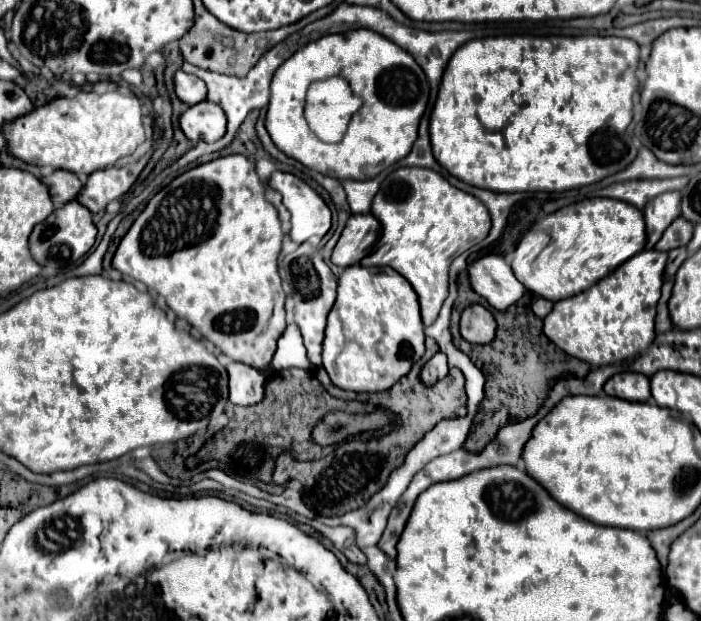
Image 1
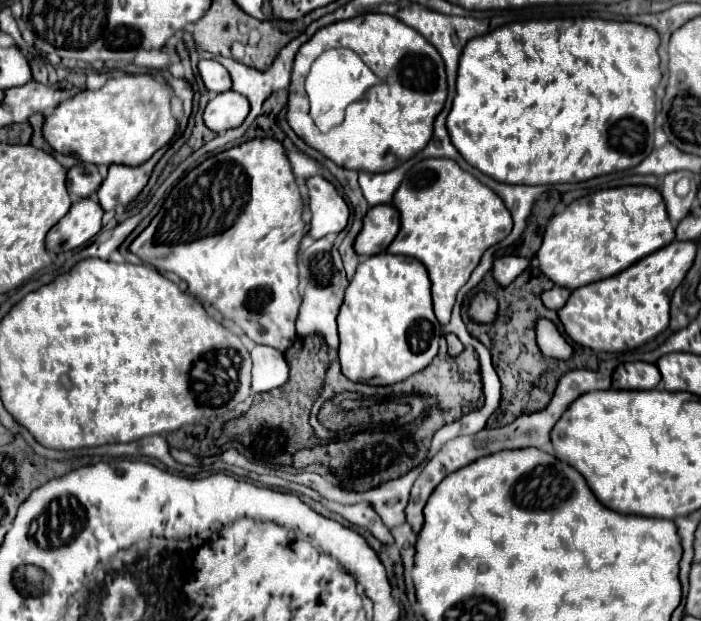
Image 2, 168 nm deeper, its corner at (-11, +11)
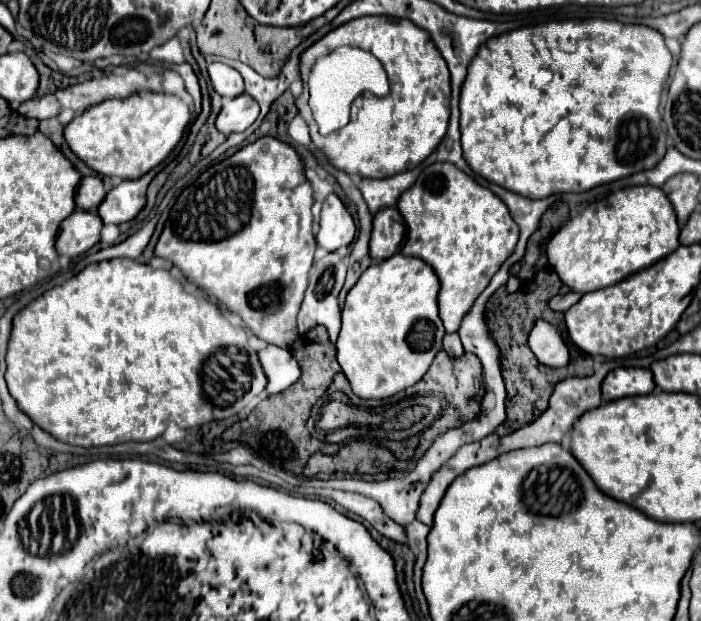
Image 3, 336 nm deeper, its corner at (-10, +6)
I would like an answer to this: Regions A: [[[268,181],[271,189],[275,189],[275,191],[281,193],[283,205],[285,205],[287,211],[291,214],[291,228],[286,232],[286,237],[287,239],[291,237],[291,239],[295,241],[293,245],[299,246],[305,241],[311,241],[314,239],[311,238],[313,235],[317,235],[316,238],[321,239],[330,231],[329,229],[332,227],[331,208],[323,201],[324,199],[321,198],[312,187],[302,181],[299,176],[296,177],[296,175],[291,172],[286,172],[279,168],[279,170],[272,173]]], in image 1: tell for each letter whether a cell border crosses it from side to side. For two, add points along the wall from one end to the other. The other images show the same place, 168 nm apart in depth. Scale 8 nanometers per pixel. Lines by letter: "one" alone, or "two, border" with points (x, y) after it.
A: one

